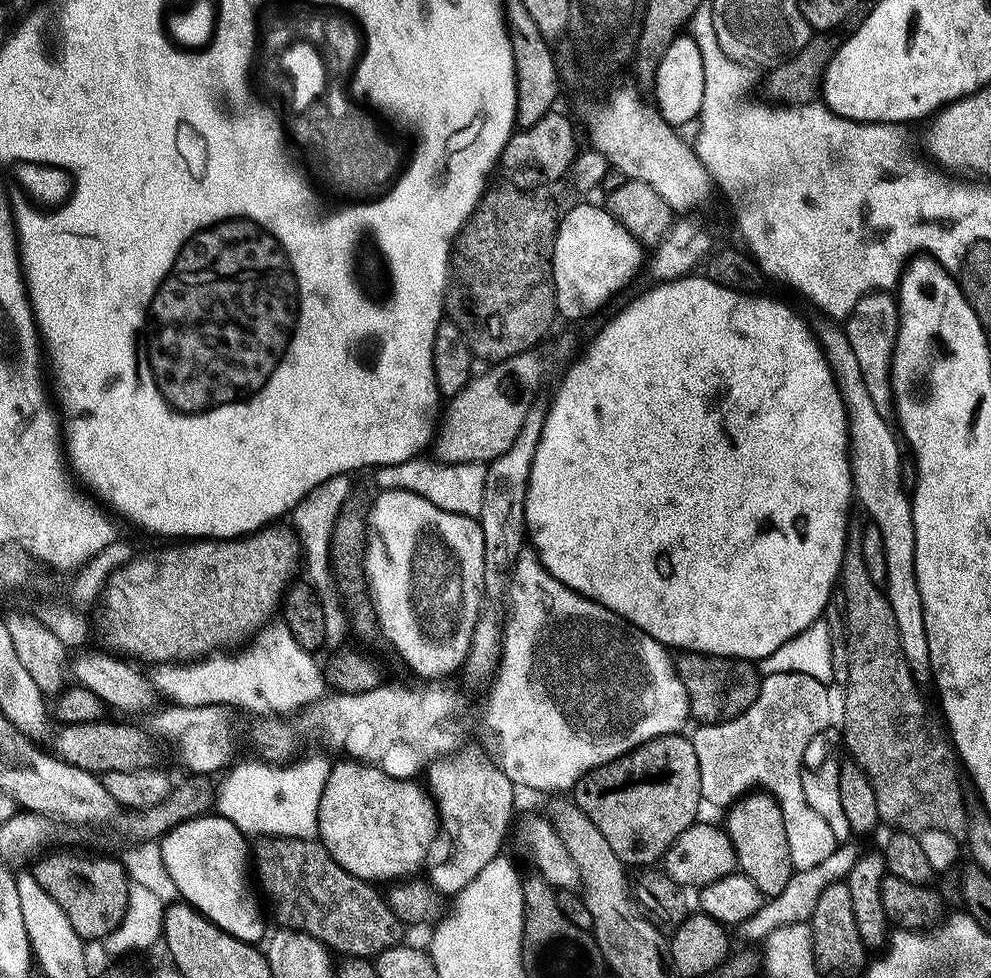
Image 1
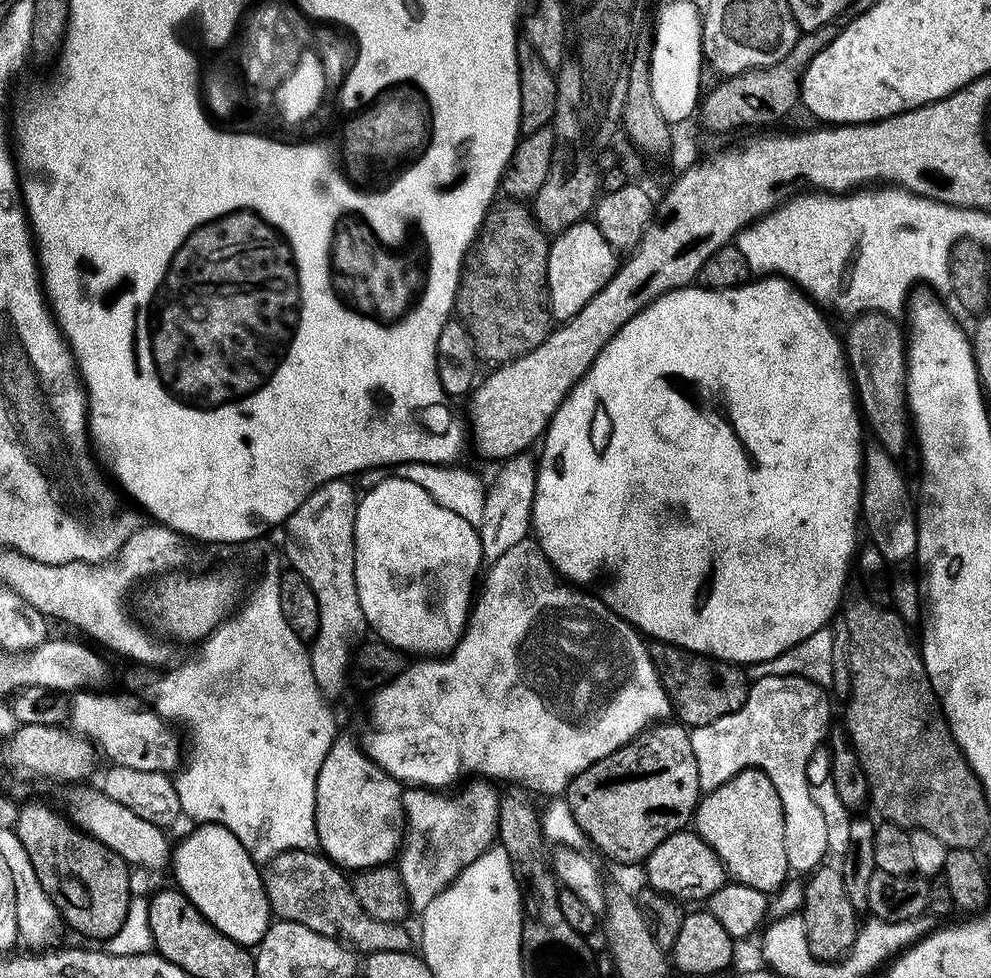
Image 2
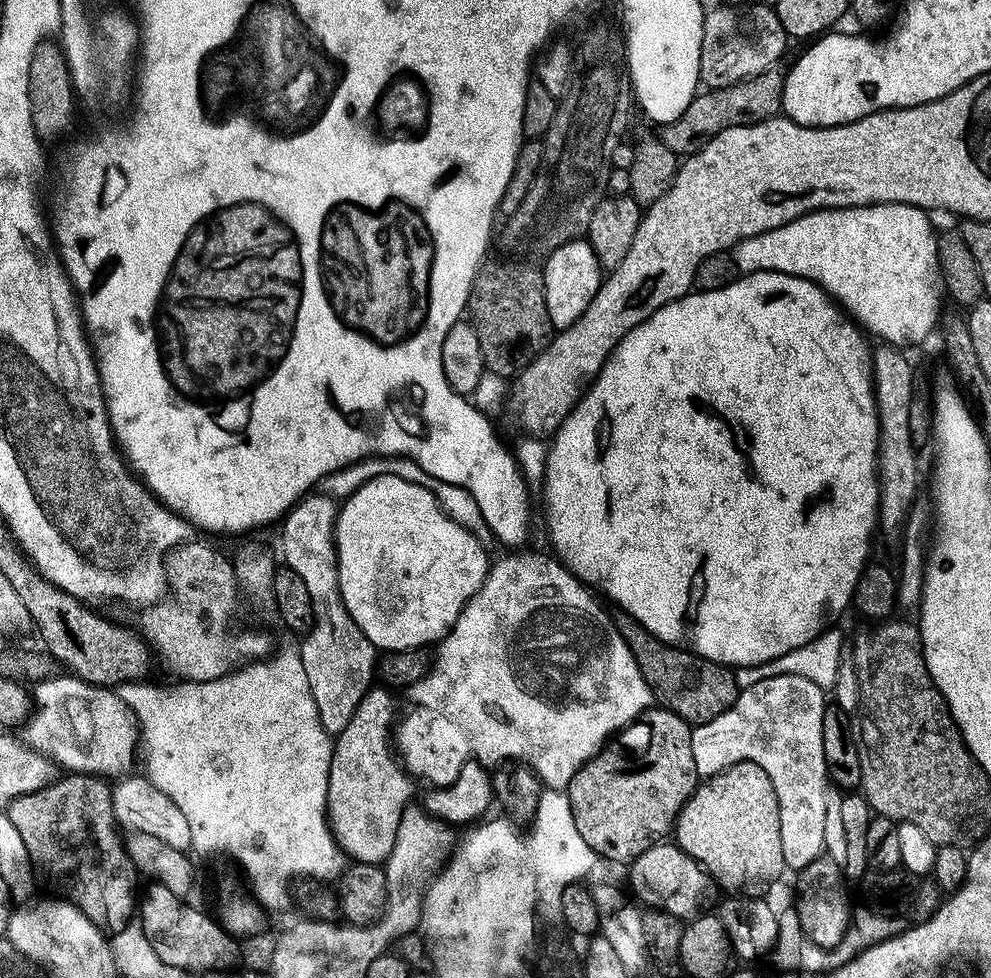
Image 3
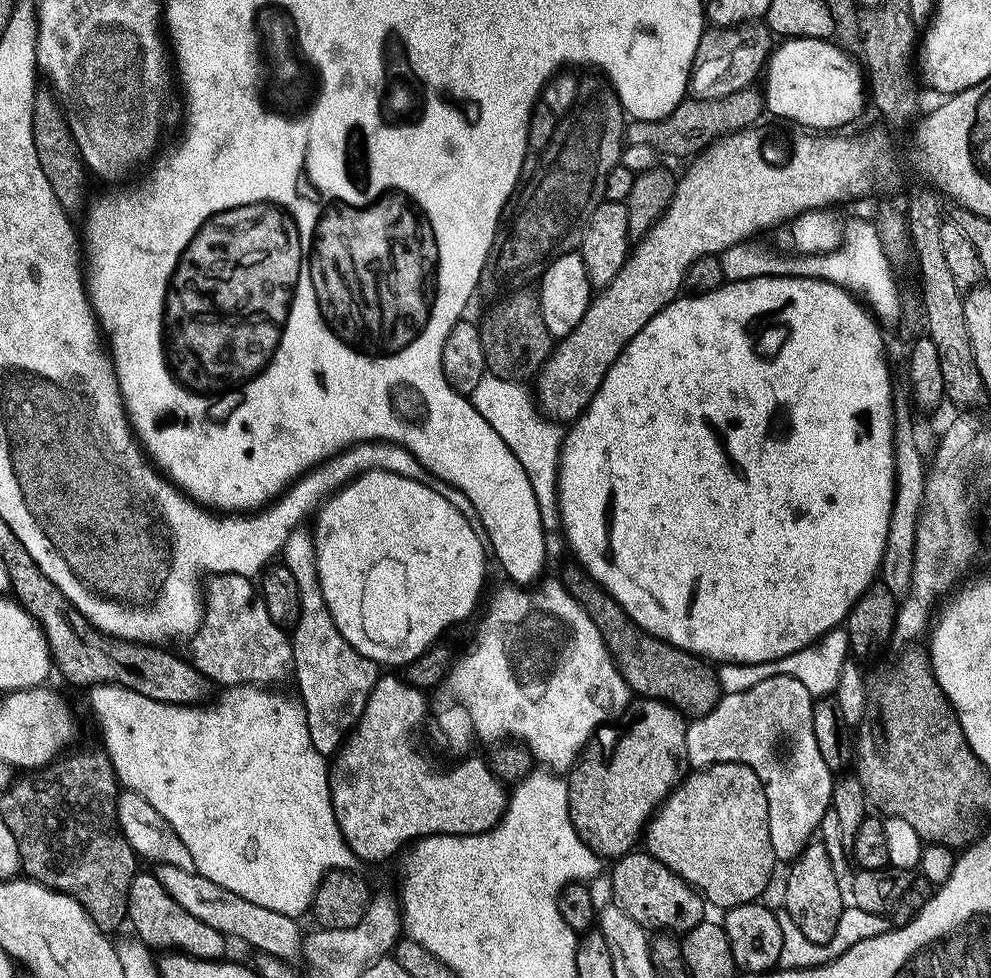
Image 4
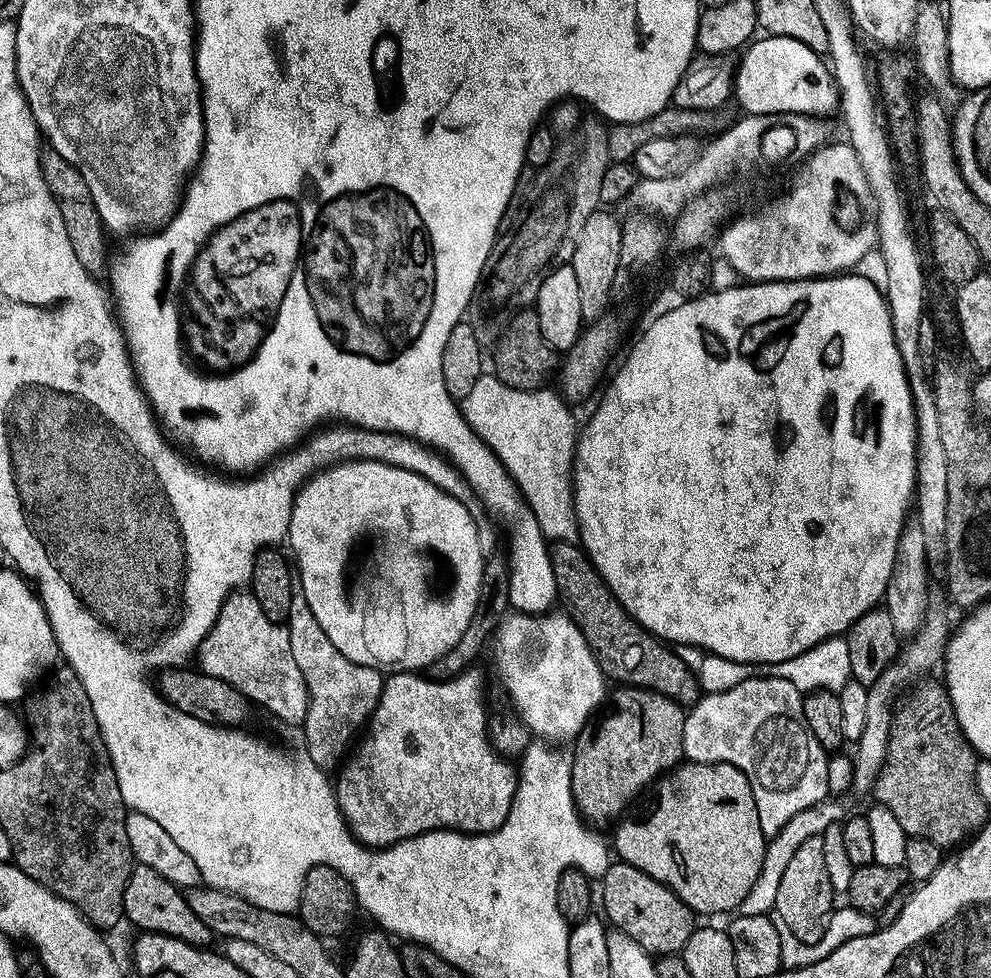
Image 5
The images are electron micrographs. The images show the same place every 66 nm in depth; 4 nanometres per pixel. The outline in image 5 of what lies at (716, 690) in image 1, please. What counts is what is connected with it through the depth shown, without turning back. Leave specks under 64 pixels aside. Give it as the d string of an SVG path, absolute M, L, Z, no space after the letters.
M555 541L549 552L557 595L570 608L569 613L582 629L605 677L618 684L653 689L679 701L684 708L696 704L702 689L693 667L629 615L597 574L583 549L573 541Z

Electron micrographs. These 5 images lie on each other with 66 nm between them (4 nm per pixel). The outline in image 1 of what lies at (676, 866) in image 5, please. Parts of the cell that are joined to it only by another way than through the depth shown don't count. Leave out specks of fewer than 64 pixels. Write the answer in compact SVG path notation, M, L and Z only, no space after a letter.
M752 790L727 809L726 831L736 851L739 871L749 876L765 898L785 890L794 871L790 862L790 842L786 842L786 822L782 822L780 803L763 790Z

